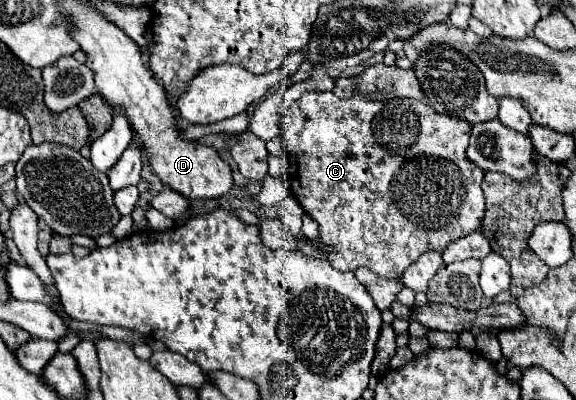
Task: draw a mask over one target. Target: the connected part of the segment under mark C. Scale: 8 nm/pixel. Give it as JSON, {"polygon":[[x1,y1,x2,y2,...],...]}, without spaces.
{"polygon":[[325,91,325,93,307,93,297,103,283,109,283,125,285,125,285,179,287,179,287,185,297,197,297,201,303,205,305,213,319,223,319,233,321,233,319,243,335,247,331,265,337,271,349,273,357,267,369,267,373,273,381,277,399,281,403,271,411,263,415,263,419,255,423,255,425,251,429,249,443,251,451,241,481,227,483,213,485,213,485,197,483,197,481,183,483,183,485,173,467,157,467,147,469,147,469,137,471,137,471,127,473,127,469,121,463,121,459,117,439,115,431,105,423,101,399,101,399,99,371,101,359,95,351,99,339,99,331,91]]}

